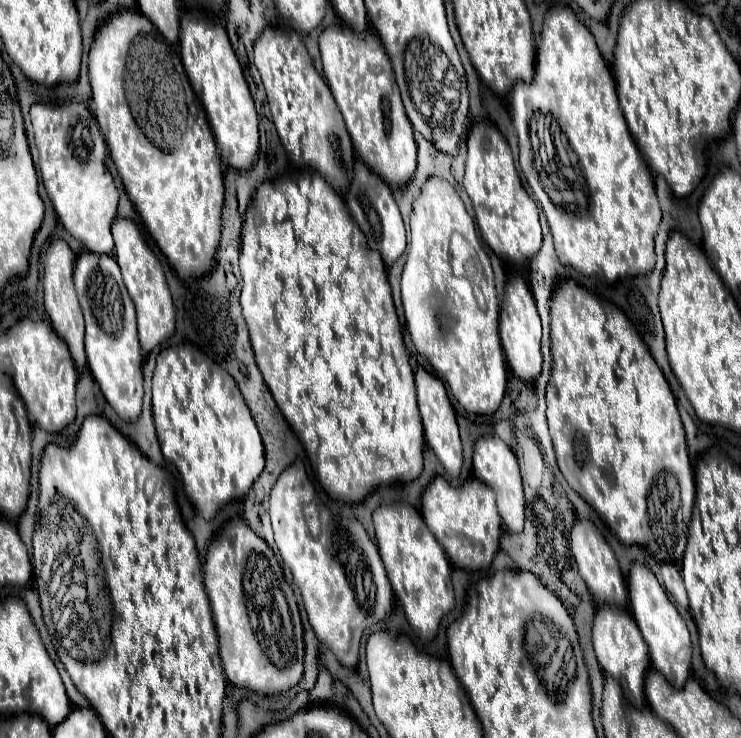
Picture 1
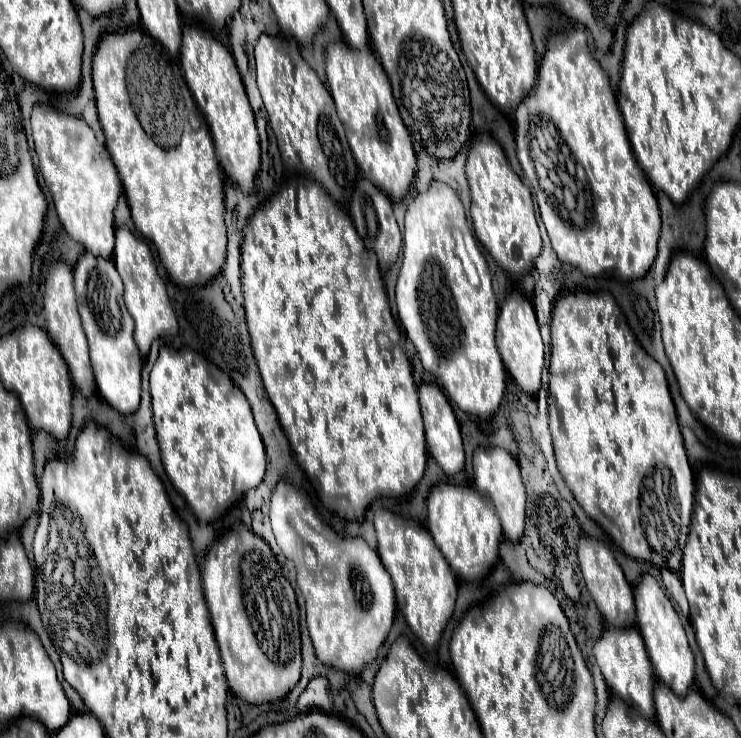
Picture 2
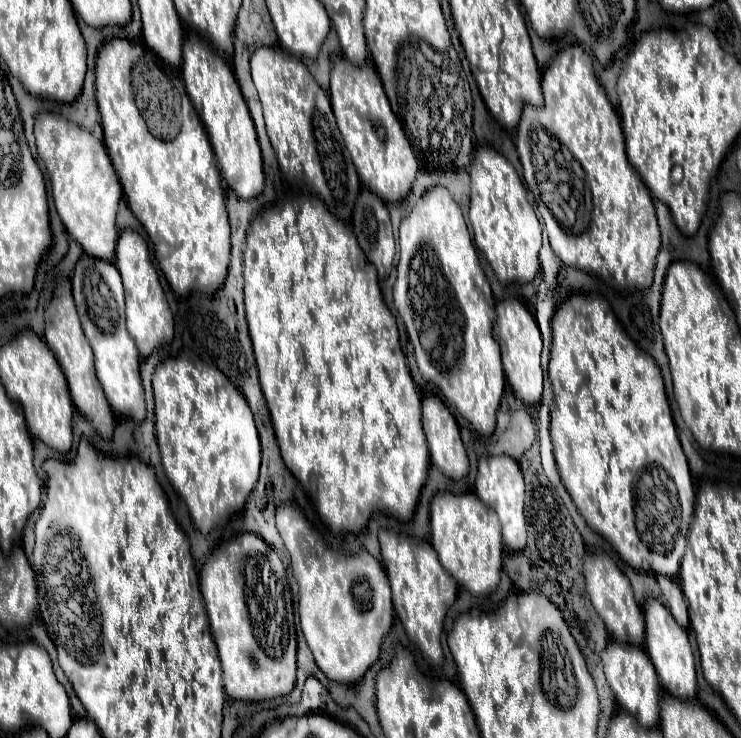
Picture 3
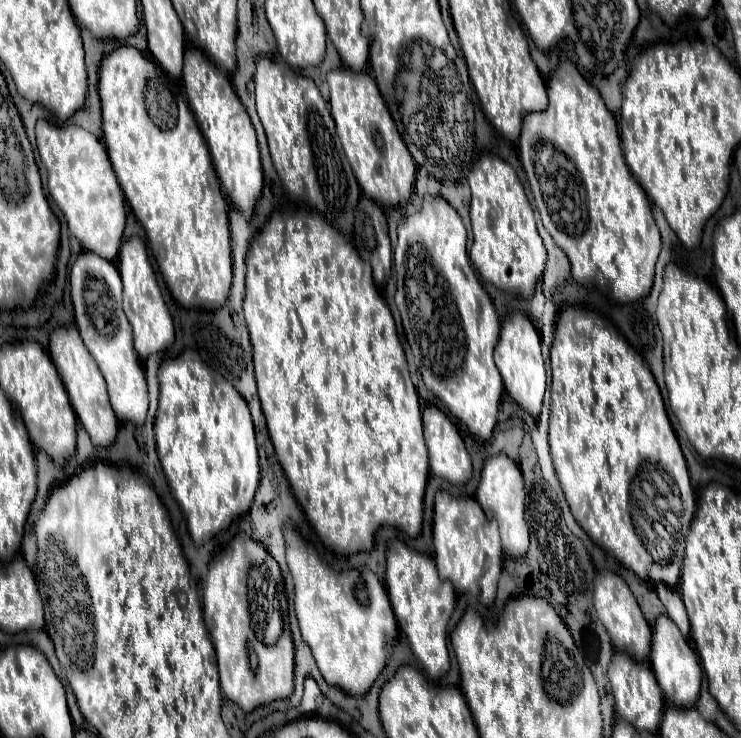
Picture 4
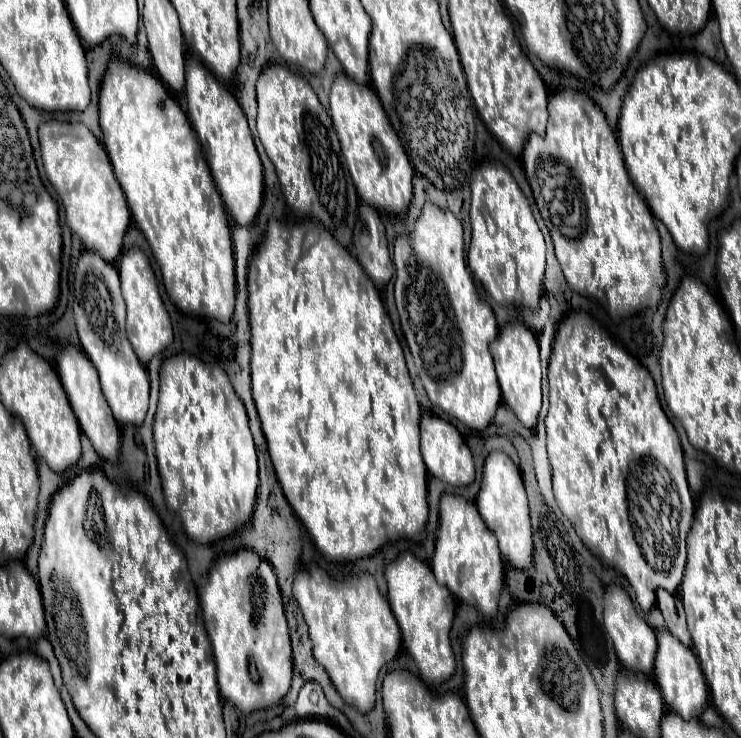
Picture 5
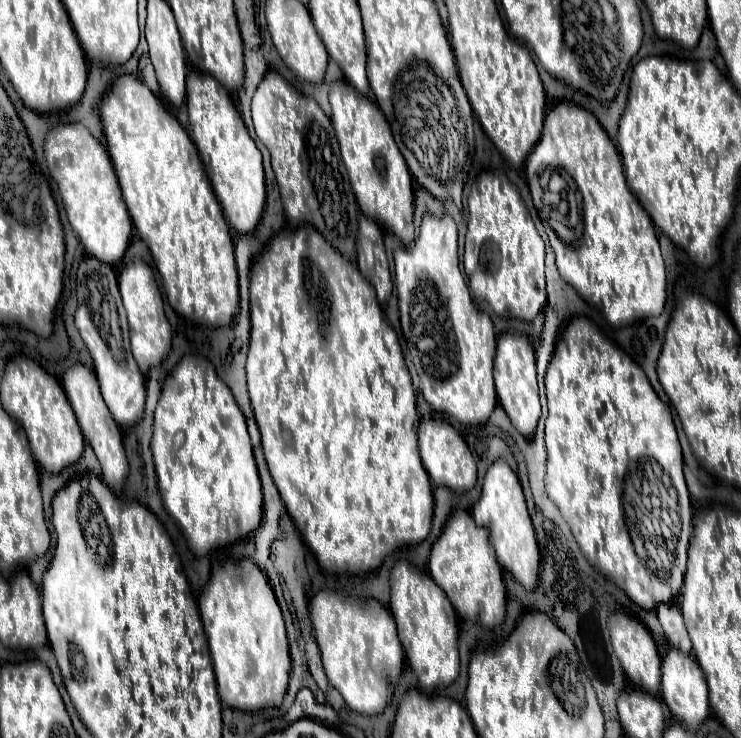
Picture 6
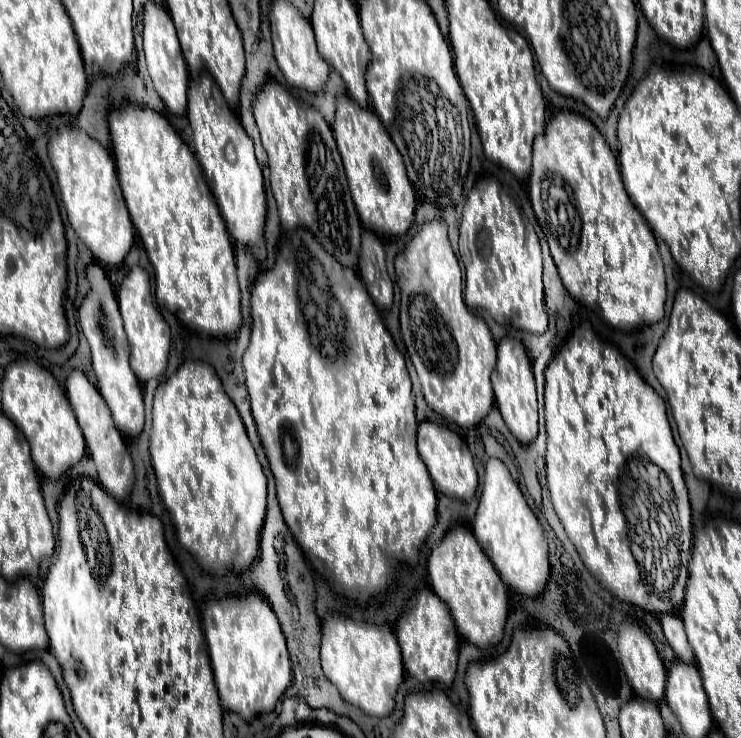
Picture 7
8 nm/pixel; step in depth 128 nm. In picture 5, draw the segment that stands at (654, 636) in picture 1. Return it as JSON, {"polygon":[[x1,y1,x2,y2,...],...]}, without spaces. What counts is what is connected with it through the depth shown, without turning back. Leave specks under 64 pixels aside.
{"polygon":[[668,630,658,632,658,654,656,654,654,678,664,696,664,702,676,714,684,716,684,720,690,720,704,712,708,704,708,686,706,686,702,668,698,664,698,658,692,652,692,648,684,648,684,644,680,644,680,640,676,640]]}

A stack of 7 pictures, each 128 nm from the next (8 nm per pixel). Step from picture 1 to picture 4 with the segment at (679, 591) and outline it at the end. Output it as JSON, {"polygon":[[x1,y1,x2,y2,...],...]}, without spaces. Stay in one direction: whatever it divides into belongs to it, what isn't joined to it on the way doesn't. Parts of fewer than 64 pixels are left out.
{"polygon":[[656,584,656,594,662,600,662,604,668,610,668,618,680,628,680,632,684,634,684,638,690,636,690,624,688,624,688,616,686,616,686,608,684,602,680,598,680,594,664,584]]}

